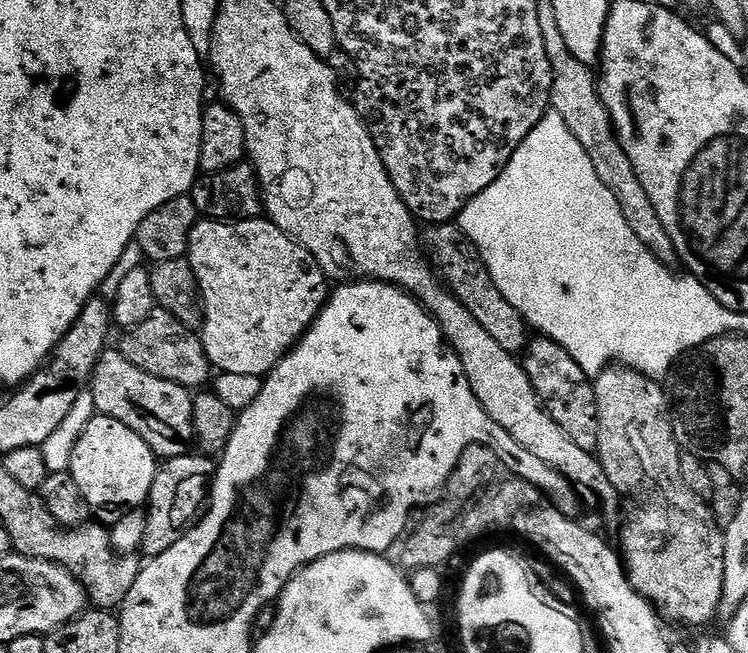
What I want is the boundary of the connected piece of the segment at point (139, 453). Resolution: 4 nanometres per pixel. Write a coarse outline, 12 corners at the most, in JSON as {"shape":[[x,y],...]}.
{"shape":[[96,414],[70,471],[89,509],[140,510],[157,456]]}

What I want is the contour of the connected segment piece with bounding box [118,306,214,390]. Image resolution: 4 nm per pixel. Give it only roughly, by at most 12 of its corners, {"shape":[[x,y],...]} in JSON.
{"shape":[[156,307],[123,333],[146,374],[200,390],[213,375],[204,341]]}

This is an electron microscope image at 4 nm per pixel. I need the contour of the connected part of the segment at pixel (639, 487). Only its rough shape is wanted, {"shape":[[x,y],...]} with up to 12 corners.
{"shape":[[595,377],[628,581],[665,621],[717,619],[724,528],[684,481],[668,393]]}

